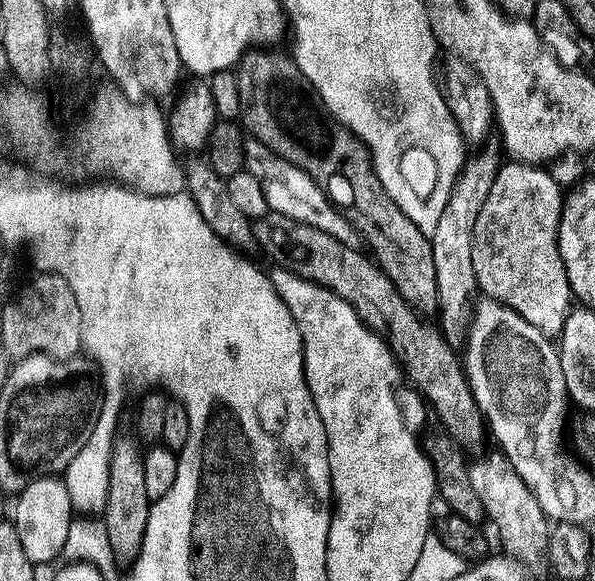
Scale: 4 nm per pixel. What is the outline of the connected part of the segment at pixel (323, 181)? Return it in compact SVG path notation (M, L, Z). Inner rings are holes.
M257 46L245 52L235 69L238 94L242 97L240 120L247 135L270 146L274 154L306 170L331 198L332 204L356 227L356 235L368 243L367 251L378 267L394 282L398 294L417 312L435 313L440 307L434 254L429 233L424 232L386 194L368 148L344 124L332 117L314 86L302 74L287 51Z

